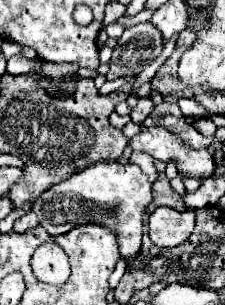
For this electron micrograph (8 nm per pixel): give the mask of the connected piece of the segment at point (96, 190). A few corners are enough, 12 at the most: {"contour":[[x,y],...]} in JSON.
{"contour":[[96,162],[50,186],[32,212],[52,236],[84,222],[142,246],[152,184],[138,166]]}

